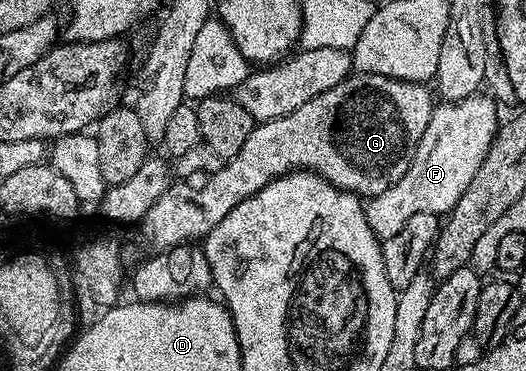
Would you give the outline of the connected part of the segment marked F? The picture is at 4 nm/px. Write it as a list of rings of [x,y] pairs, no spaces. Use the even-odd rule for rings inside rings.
[[[489,94],[435,103],[404,178],[365,205],[368,226],[372,226],[379,240],[392,238],[392,234],[398,233],[400,226],[412,218],[412,214],[441,217],[452,211],[456,202],[460,202],[460,194],[468,190],[468,182],[476,178],[476,170],[480,170],[484,158],[494,145],[494,137],[500,127],[498,111],[499,105]]]

